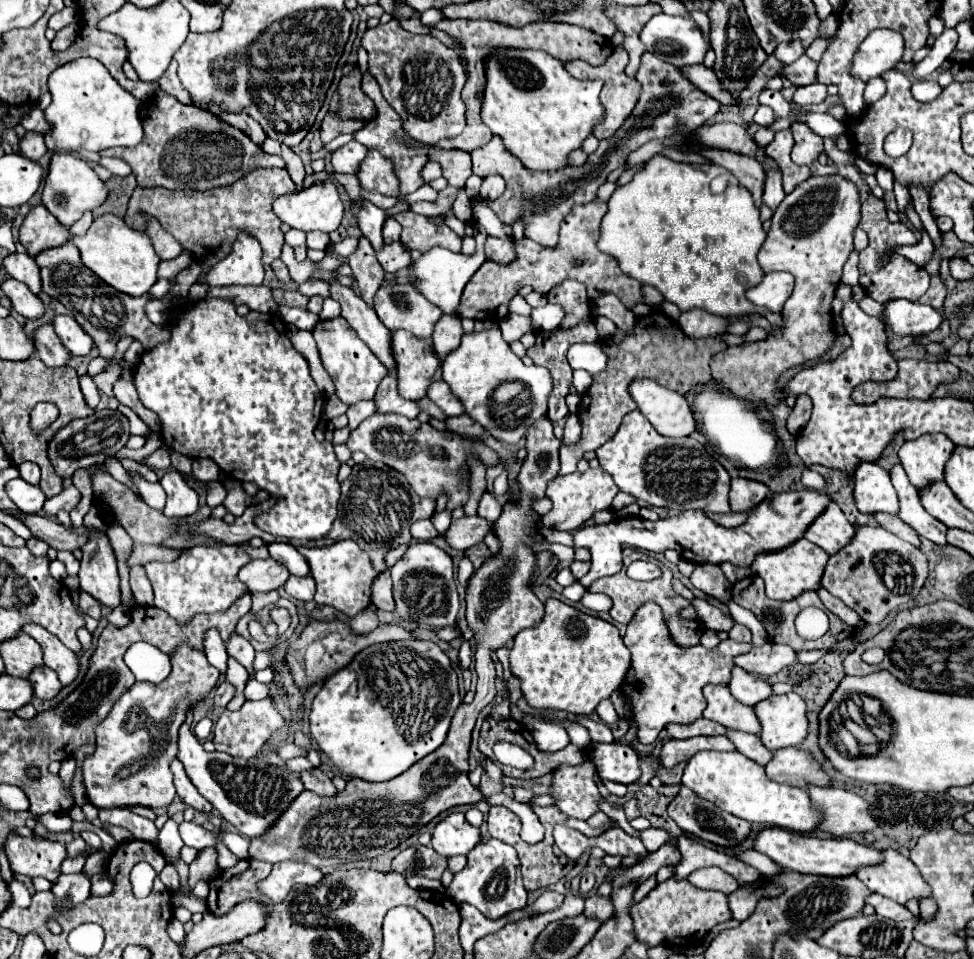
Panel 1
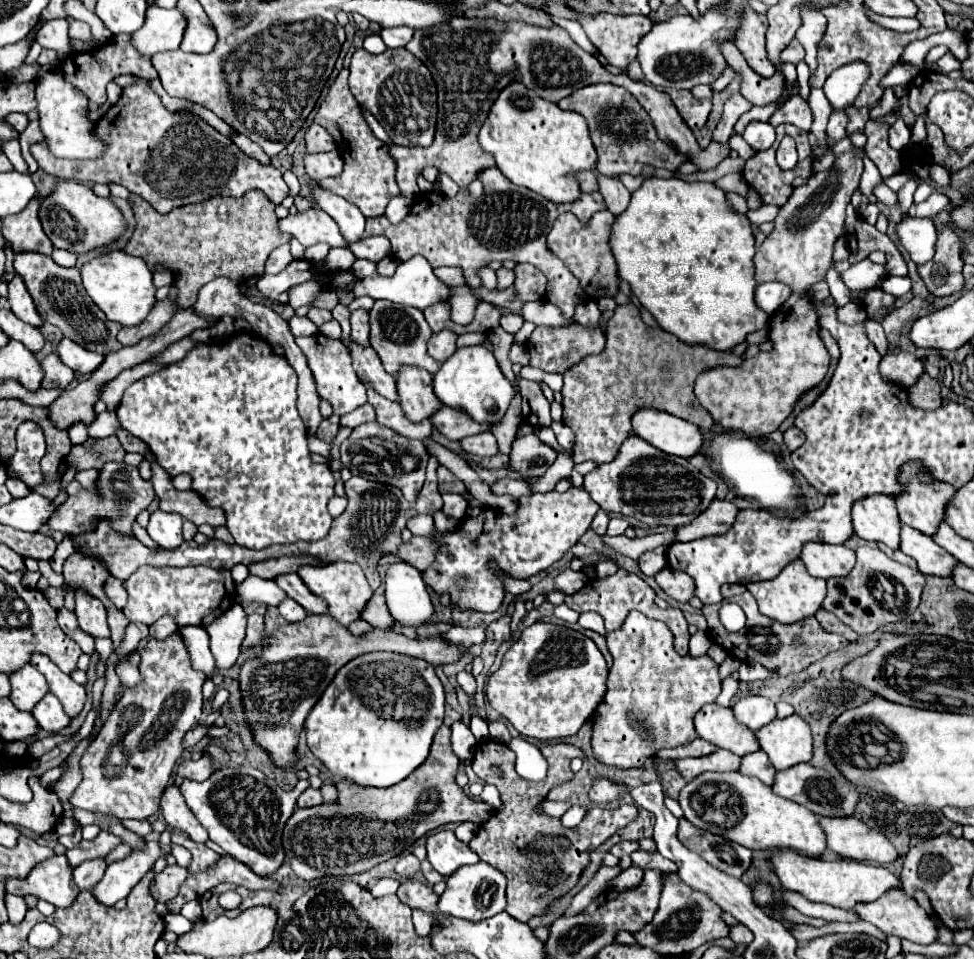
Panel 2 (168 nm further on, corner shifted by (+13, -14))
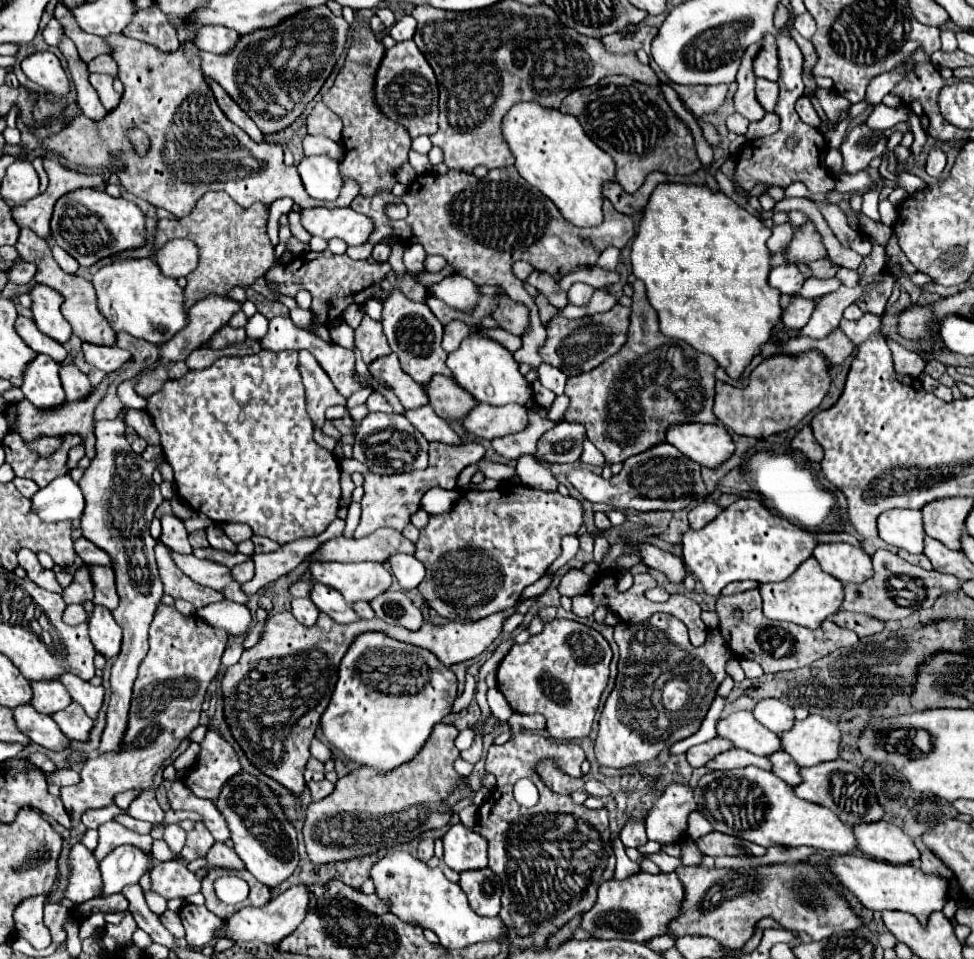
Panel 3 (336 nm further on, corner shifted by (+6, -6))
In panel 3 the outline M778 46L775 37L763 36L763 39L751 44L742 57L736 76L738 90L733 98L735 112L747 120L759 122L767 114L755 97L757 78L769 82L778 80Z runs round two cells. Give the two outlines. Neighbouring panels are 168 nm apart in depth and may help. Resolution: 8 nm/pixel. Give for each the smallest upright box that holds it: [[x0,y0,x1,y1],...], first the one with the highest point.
[[753,35,778,82],[733,39,767,123]]

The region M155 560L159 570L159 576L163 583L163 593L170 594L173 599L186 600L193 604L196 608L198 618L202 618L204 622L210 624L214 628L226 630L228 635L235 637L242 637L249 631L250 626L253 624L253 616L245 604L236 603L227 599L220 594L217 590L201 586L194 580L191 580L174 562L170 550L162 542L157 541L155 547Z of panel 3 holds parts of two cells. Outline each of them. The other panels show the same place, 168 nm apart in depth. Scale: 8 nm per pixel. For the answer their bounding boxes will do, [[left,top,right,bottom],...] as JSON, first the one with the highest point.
[[155,541,224,609],[195,599,253,637]]

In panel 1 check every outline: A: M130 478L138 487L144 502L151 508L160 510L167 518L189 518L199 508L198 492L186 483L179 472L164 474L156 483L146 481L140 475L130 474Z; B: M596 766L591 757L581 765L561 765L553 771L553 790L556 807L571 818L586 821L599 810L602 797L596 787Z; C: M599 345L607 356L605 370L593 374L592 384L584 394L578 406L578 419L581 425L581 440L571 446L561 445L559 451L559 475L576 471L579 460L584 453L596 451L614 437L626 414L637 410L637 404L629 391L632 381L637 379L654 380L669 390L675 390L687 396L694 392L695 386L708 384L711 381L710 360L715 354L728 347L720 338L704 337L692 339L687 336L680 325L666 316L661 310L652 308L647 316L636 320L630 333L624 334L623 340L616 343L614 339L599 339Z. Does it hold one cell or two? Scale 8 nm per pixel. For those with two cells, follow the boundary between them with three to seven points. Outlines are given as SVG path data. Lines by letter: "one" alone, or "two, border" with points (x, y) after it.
A: two, border (159, 482), (166, 494), (161, 511)
B: one
C: one

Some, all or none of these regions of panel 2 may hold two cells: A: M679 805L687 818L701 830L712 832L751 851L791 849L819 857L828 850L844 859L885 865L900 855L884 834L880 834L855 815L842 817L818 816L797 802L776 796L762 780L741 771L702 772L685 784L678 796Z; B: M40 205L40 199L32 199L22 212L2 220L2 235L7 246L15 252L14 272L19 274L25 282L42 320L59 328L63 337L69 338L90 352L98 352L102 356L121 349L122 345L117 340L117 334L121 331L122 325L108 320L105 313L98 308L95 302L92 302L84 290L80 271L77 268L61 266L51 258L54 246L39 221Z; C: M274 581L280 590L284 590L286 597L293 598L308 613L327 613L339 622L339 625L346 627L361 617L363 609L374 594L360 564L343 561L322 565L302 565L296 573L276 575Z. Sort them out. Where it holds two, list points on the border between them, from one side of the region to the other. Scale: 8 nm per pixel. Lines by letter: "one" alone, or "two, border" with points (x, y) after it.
A: two, border (818, 816), (817, 821), (825, 835), (825, 847), (827, 849)
B: two, border (15, 254), (36, 251), (50, 256)
C: two, border (296, 573), (303, 584), (323, 601), (326, 606), (326, 612)

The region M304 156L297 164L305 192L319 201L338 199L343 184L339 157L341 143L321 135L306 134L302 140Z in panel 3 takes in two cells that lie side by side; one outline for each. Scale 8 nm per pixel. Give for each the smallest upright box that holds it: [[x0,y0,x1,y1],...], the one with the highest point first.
[[302,134,342,161],[297,155,343,201]]

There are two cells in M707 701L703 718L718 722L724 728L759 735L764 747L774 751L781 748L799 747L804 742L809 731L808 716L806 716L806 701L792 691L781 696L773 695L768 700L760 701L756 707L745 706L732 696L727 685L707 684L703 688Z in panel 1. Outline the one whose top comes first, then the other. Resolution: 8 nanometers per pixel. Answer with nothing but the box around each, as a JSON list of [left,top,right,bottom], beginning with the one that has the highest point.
[[703,684,761,735],[754,691,808,753]]

